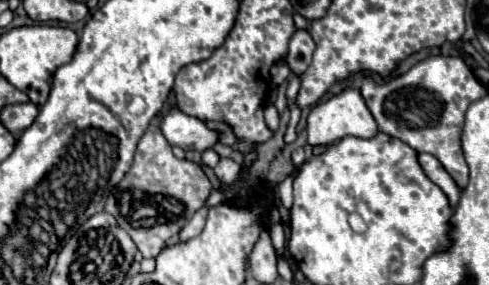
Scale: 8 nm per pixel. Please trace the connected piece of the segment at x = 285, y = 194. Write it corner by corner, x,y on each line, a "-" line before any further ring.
291,175
277,186
277,194
282,205
290,209
293,204
293,178

